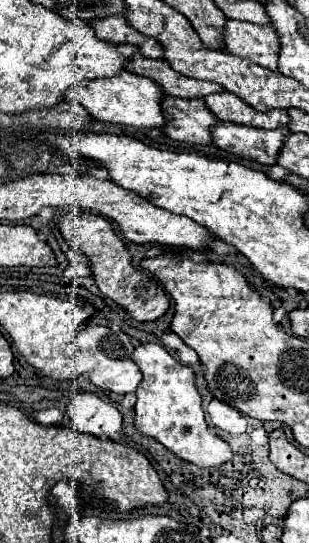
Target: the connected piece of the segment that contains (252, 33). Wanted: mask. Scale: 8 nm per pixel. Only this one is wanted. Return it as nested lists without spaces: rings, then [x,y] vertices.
[[[227,20],[223,28],[221,50],[239,58],[249,58],[263,68],[277,70],[279,38],[275,36],[275,30],[271,30],[271,26]]]

